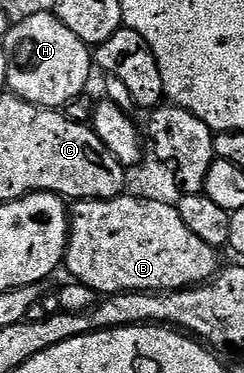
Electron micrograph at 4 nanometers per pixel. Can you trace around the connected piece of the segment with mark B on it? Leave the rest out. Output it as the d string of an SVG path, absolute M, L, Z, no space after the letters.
M122 195L112 197L109 201L78 201L74 200L71 205L69 215L69 244L65 247L64 268L69 268L69 277L74 282L81 282L94 290L97 295L112 295L114 293L171 293L175 289L191 289L195 285L202 285L204 281L209 280L214 273L218 272L217 265L218 250L212 249L199 235L194 235L183 223L179 215L176 204L167 202L152 202L149 199L139 199Z

